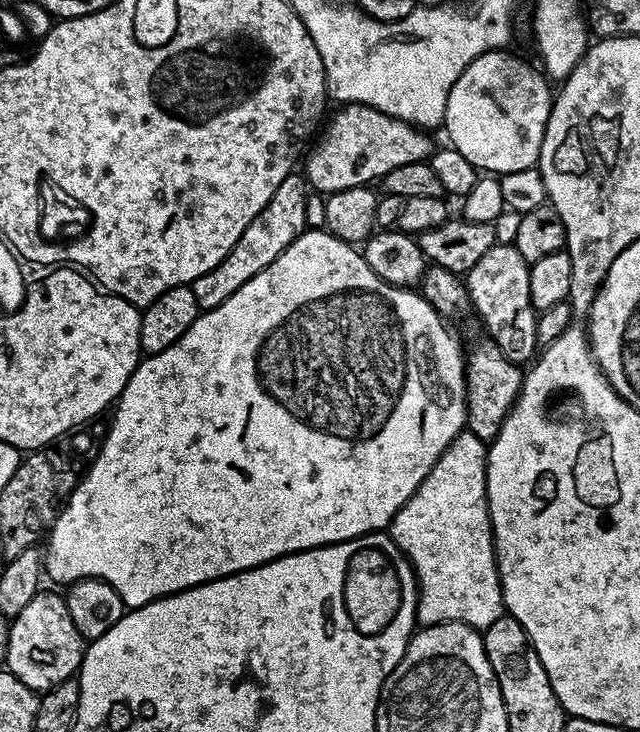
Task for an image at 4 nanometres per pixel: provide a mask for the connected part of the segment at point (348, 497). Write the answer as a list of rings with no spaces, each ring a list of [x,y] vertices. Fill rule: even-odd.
[[[305,230],[295,242],[286,246],[286,250],[282,254],[278,254],[278,258],[274,258],[274,262],[270,262],[270,266],[266,266],[266,270],[254,274],[254,278],[250,278],[250,282],[246,282],[246,286],[234,290],[234,294],[230,294],[230,298],[226,298],[226,302],[222,302],[222,306],[201,311],[200,315],[196,317],[196,321],[190,326],[190,330],[186,330],[186,334],[182,334],[182,338],[178,338],[178,342],[174,342],[174,346],[166,346],[166,350],[145,355],[137,364],[134,374],[130,374],[130,378],[122,390],[120,399],[114,405],[114,411],[111,413],[111,416],[113,415],[112,424],[110,420],[98,451],[91,457],[90,463],[92,465],[89,466],[88,473],[81,478],[77,488],[75,485],[67,493],[66,503],[47,529],[46,543],[42,548],[42,568],[47,579],[49,576],[54,583],[61,584],[61,586],[74,584],[77,580],[85,578],[105,580],[120,595],[125,609],[131,610],[160,600],[163,596],[173,596],[175,592],[181,592],[223,576],[232,576],[235,572],[245,572],[247,568],[256,568],[259,564],[276,560],[280,556],[289,556],[291,552],[305,552],[308,548],[320,548],[324,544],[341,544],[344,540],[353,540],[371,532],[387,529],[388,525],[392,523],[394,514],[398,514],[398,510],[402,510],[404,503],[416,493],[418,486],[422,486],[422,482],[426,478],[426,474],[430,474],[434,462],[438,462],[438,458],[442,458],[442,454],[448,449],[450,442],[457,434],[465,431],[468,419],[466,356],[462,348],[460,352],[460,344],[456,341],[455,334],[444,325],[447,324],[445,317],[439,316],[434,310],[434,306],[430,306],[430,302],[426,302],[419,291],[390,286],[385,280],[378,278],[378,274],[374,274],[374,270],[370,270],[363,255],[353,245],[346,243],[345,240],[339,240],[327,230],[319,231]]]

